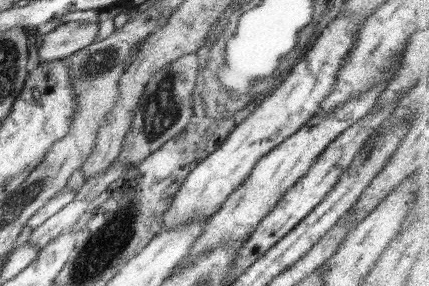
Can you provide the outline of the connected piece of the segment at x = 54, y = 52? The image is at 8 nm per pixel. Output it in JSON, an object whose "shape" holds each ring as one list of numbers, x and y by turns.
{"shape":[[69,21,43,35,44,40,38,55,41,62,69,57,80,49,91,45,97,37,98,22]]}

